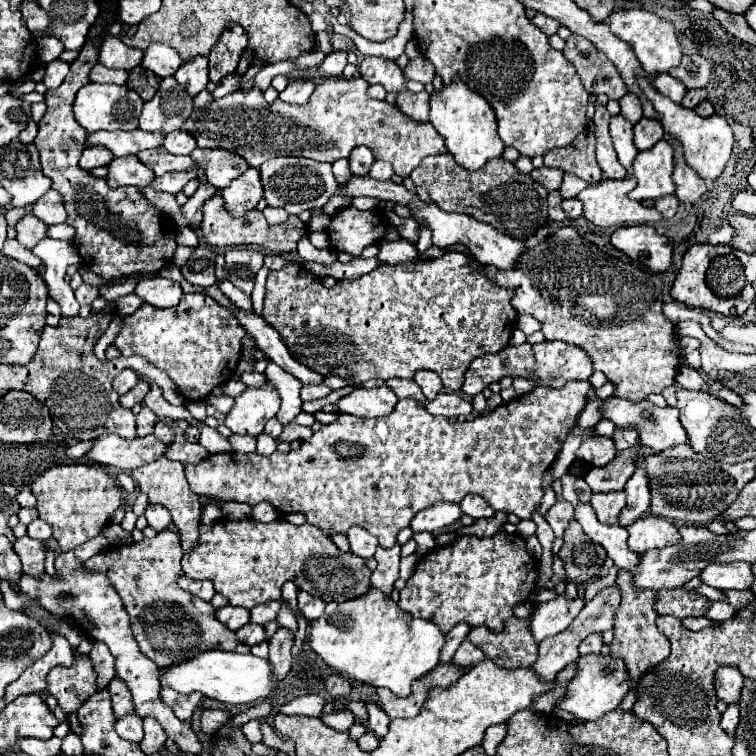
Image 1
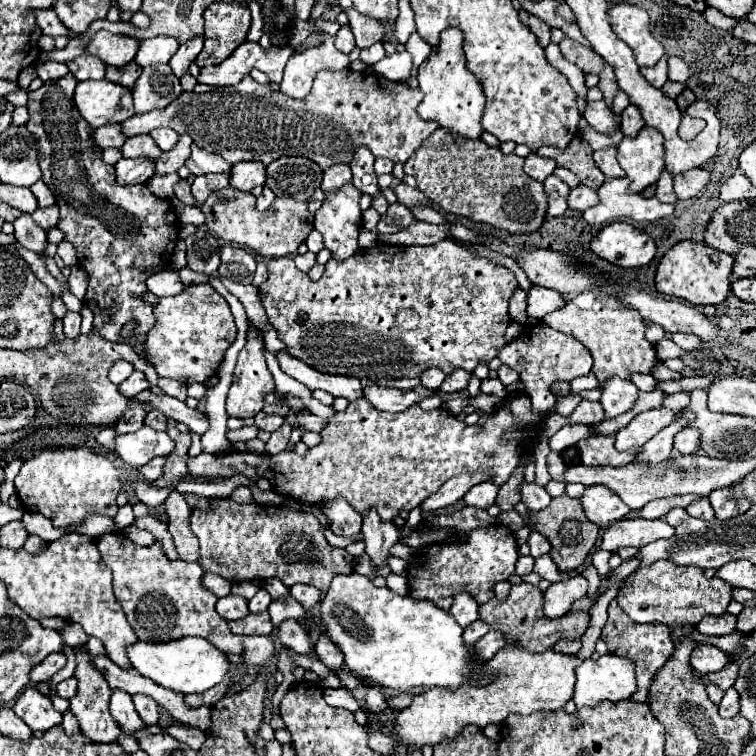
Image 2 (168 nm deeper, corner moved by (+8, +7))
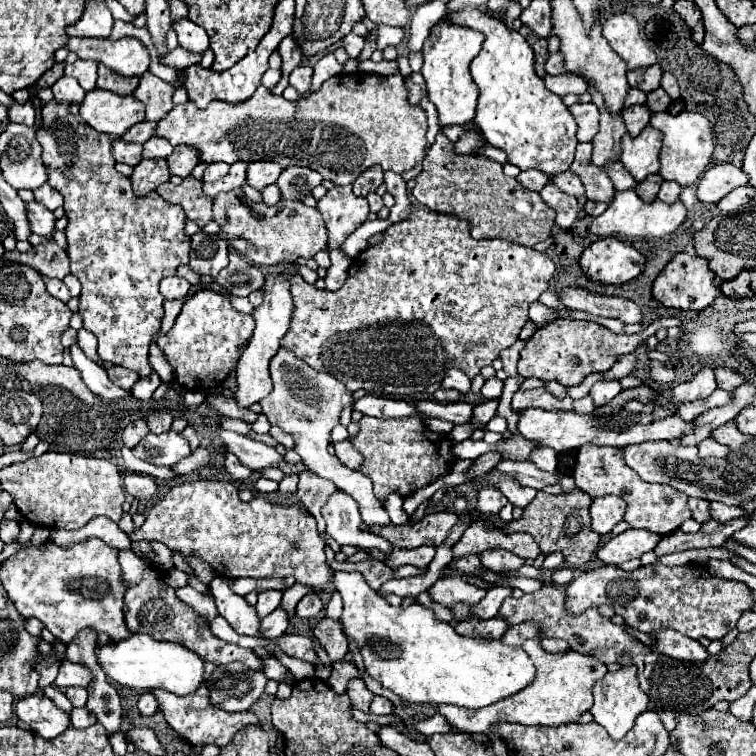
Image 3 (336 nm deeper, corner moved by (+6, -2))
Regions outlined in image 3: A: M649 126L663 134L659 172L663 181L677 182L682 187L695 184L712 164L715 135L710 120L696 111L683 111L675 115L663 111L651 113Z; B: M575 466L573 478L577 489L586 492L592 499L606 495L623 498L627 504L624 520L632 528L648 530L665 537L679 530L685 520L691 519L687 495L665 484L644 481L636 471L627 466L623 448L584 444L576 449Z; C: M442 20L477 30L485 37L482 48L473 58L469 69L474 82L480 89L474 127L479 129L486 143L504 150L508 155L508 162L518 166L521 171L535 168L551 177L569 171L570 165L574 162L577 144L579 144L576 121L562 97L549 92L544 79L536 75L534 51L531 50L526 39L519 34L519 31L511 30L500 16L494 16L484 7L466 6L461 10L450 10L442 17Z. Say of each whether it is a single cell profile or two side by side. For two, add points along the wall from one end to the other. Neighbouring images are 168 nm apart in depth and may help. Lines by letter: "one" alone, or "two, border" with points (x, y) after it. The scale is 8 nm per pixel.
A: one
B: one
C: one

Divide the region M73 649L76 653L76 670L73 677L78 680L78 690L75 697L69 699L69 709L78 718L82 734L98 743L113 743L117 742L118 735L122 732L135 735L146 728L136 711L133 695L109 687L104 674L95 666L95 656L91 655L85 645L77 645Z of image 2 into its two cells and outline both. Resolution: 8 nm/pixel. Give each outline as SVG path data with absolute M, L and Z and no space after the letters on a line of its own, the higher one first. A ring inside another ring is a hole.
M77 645L73 649L76 653L76 670L73 677L78 680L78 690L75 697L69 699L69 709L78 718L82 734L90 740L98 743L117 742L118 735L122 731L110 713L109 705L113 689L109 687L104 674L95 666L95 656L91 655L85 645Z
M113 689L110 698L110 713L126 735L135 735L147 727L136 711L132 696L121 689Z

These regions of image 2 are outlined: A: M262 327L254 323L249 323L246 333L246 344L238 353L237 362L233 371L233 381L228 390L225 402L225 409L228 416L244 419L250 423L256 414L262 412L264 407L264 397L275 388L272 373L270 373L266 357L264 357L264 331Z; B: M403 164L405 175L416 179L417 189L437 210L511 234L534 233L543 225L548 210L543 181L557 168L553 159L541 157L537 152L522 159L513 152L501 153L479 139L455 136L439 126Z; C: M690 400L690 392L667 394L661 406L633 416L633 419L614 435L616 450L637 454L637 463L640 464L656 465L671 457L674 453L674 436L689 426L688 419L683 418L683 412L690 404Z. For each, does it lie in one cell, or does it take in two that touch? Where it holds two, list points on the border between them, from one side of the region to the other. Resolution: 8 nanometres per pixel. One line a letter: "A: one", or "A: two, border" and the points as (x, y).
A: one
B: two, border (525, 159), (522, 169), (533, 179), (542, 182)
C: two, border (682, 416), (660, 429), (637, 454)

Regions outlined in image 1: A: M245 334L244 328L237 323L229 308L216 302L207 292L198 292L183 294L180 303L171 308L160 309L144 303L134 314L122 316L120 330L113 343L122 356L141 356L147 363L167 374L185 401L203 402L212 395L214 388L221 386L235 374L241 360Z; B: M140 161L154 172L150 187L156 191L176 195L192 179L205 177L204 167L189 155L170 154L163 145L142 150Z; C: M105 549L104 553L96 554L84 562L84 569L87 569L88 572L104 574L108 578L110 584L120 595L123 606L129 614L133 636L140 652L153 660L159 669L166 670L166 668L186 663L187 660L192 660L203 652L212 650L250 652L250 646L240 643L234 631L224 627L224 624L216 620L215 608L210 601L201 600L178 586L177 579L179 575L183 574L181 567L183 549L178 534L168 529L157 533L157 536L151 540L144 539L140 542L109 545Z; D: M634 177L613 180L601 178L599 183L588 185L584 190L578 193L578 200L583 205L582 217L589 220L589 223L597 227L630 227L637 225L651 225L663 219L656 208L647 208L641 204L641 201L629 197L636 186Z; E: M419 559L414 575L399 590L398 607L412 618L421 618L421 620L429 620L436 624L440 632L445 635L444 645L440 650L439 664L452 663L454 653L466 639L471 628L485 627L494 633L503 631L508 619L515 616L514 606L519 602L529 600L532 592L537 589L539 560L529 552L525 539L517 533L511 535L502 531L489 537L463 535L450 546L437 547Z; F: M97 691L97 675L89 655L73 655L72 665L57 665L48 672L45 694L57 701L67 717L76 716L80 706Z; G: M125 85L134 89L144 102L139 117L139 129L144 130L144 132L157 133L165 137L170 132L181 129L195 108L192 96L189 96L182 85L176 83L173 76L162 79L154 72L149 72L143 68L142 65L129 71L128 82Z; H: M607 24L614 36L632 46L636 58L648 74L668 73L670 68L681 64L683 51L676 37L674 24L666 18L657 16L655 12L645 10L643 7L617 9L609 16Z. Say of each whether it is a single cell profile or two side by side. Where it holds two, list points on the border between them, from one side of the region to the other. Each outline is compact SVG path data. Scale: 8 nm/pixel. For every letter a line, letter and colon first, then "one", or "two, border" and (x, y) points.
A: one
B: two, border (155, 177), (166, 172), (183, 170), (193, 170), (197, 177)
C: one
D: one
E: two, border (471, 627), (465, 622), (456, 623), (444, 634)
F: one
G: two, border (163, 79), (159, 83), (154, 95), (144, 103)
H: one

